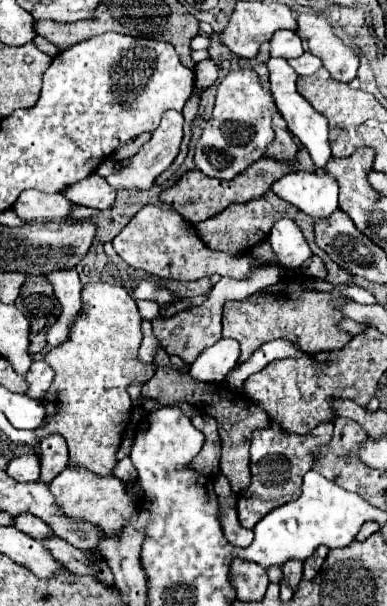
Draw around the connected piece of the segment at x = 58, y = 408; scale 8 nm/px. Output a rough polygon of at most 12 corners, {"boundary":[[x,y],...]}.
{"boundary":[[86,284],[68,342],[46,354],[38,440],[110,476],[132,414],[142,316]]}

